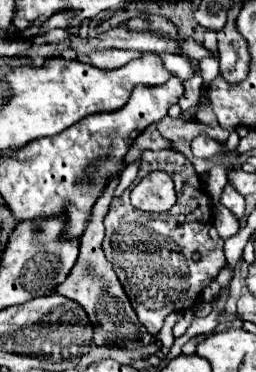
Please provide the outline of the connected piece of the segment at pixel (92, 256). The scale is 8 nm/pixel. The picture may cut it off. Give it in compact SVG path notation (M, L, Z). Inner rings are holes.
M110 175L108 185L104 187L104 191L100 193L100 197L96 199L96 203L92 207L90 221L80 239L80 257L76 261L76 267L70 271L66 281L60 283L60 287L58 287L60 295L74 299L76 303L80 303L86 309L86 313L94 325L94 341L98 345L114 345L114 341L120 341L122 329L128 331L128 339L134 337L136 329L140 335L140 323L138 323L134 311L130 311L132 305L128 303L128 297L124 295L124 289L120 287L120 281L116 277L116 273L112 271L112 265L108 263L108 259L102 253L102 239L104 239L102 219L106 217L106 213L110 209L118 183L120 183L120 175Z

